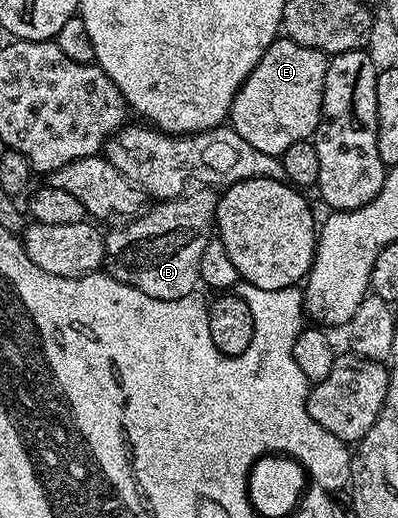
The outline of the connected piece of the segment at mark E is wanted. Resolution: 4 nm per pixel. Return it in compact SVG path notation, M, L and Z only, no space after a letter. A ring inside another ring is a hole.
M277 37L265 49L261 61L239 86L231 102L230 126L234 127L253 149L283 156L289 145L311 139L323 118L323 90L328 56L315 47L297 45L297 41Z

